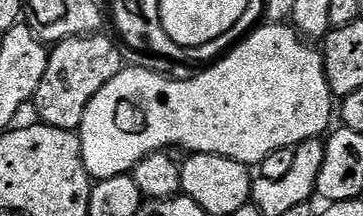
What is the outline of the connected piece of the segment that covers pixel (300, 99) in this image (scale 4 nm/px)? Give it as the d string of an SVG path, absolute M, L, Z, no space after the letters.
M262 24L257 28L250 30L244 38L234 46L235 50L227 58L222 58L218 63L207 65L203 74L198 74L195 78L165 78L162 74L157 74L154 70L145 70L142 66L127 65L92 100L86 105L84 120L80 127L80 137L82 139L82 159L86 165L86 171L90 174L91 179L101 180L120 176L121 174L130 174L136 164L147 158L149 154L169 151L170 146L179 146L180 149L186 150L190 154L215 154L216 156L228 156L232 160L242 162L245 166L254 168L272 156L272 152L277 150L288 150L298 146L302 142L307 142L309 138L322 138L323 135L331 129L330 113L335 113L336 99L330 92L330 85L326 79L326 73L322 67L322 56L317 49L314 50L309 41L303 40L298 31L290 24Z

